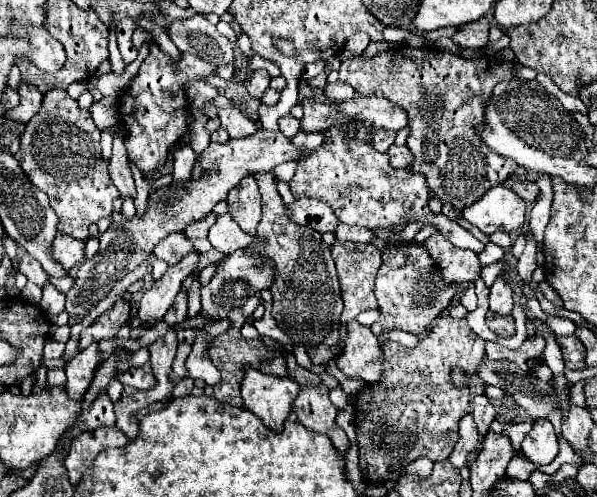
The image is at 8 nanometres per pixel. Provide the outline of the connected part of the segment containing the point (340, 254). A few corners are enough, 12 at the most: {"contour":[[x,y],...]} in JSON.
{"contour":[[334,240],[344,312],[376,310],[374,278],[382,252],[374,244]]}

